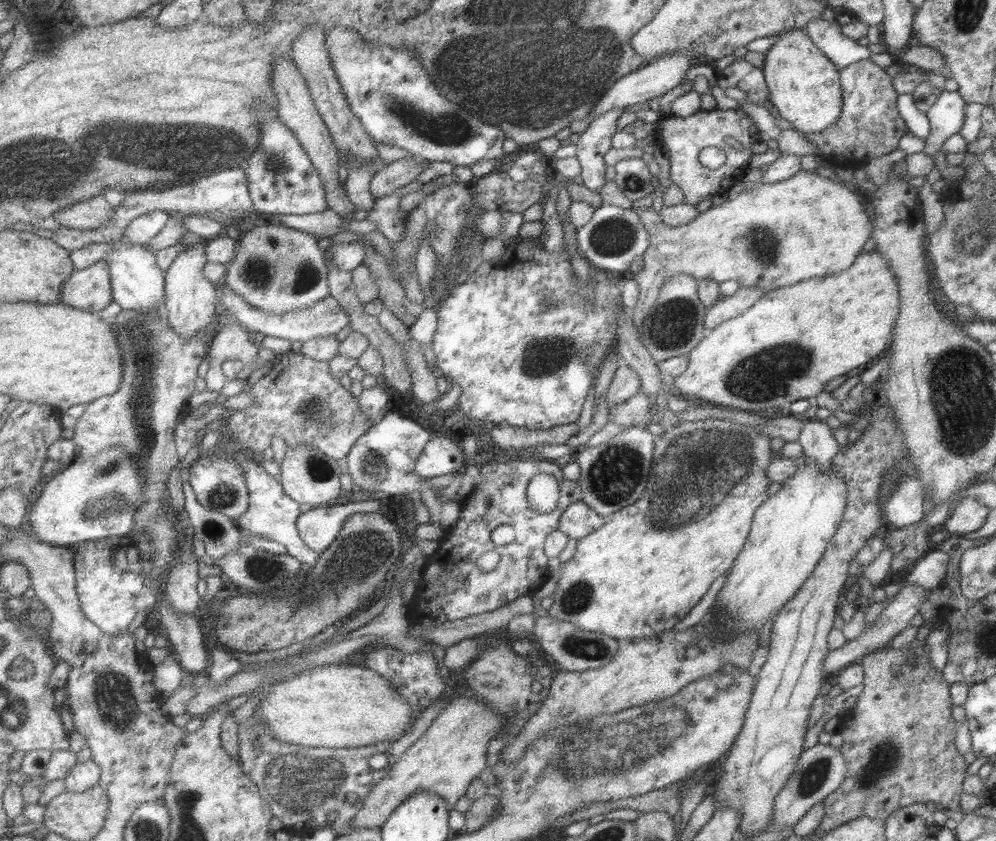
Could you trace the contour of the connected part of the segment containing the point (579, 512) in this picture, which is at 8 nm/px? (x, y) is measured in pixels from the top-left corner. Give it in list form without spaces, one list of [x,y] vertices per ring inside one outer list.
[[[581,500],[567,507],[560,520],[560,529],[578,541],[599,528],[604,521]]]

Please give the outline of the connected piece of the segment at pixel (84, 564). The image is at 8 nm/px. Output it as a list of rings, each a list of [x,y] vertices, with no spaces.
[[[113,539],[89,541],[74,547],[78,594],[85,615],[105,633],[118,635],[127,633],[129,624],[139,612],[155,608],[158,588],[150,586],[150,579],[135,568],[121,571],[113,564],[113,554],[120,548]]]

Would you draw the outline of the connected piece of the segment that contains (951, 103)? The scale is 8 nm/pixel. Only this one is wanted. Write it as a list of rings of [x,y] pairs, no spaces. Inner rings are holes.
[[[941,91],[938,100],[927,110],[930,134],[925,142],[923,153],[934,160],[935,153],[941,150],[942,143],[953,134],[959,133],[964,122],[966,103],[957,92]]]

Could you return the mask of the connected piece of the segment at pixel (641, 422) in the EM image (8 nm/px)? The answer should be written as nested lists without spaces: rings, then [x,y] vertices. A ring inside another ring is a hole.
[[[637,392],[617,406],[609,406],[607,422],[614,422],[625,427],[645,426],[651,420],[649,413],[651,397]]]

